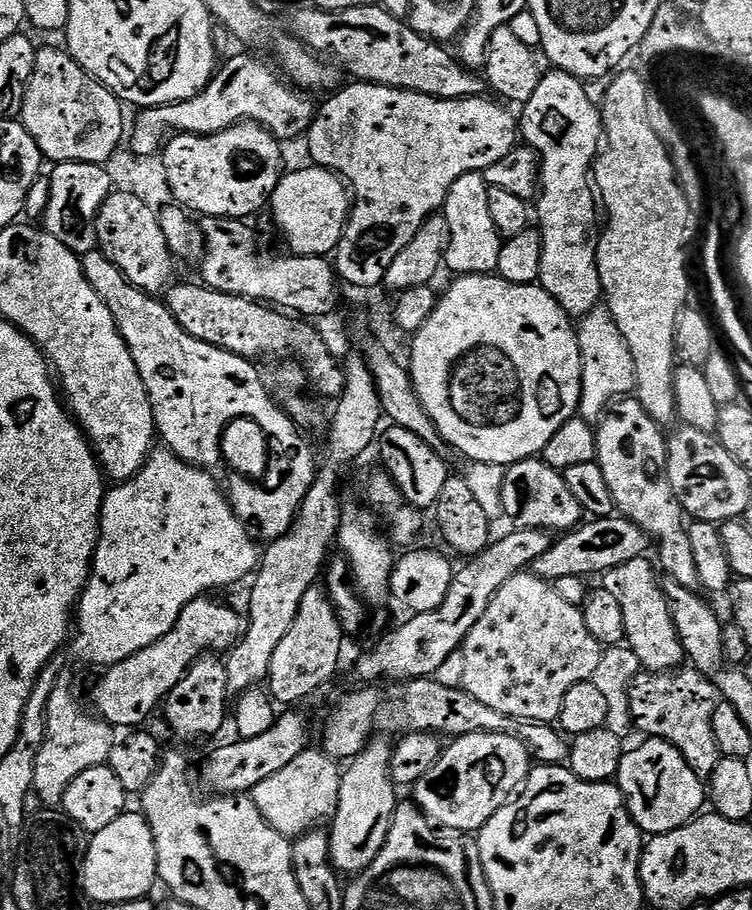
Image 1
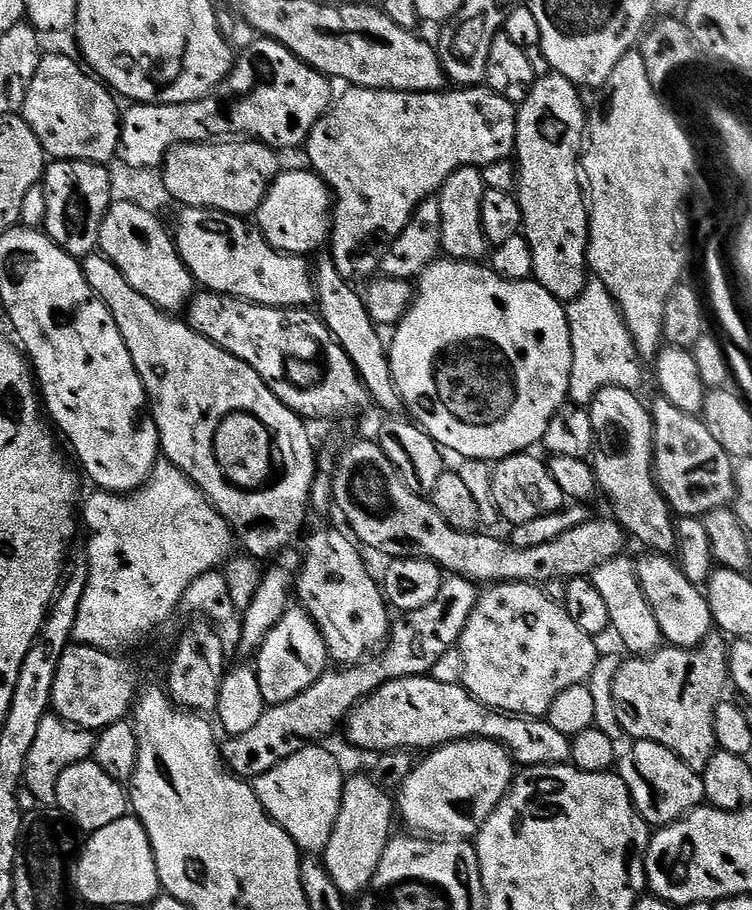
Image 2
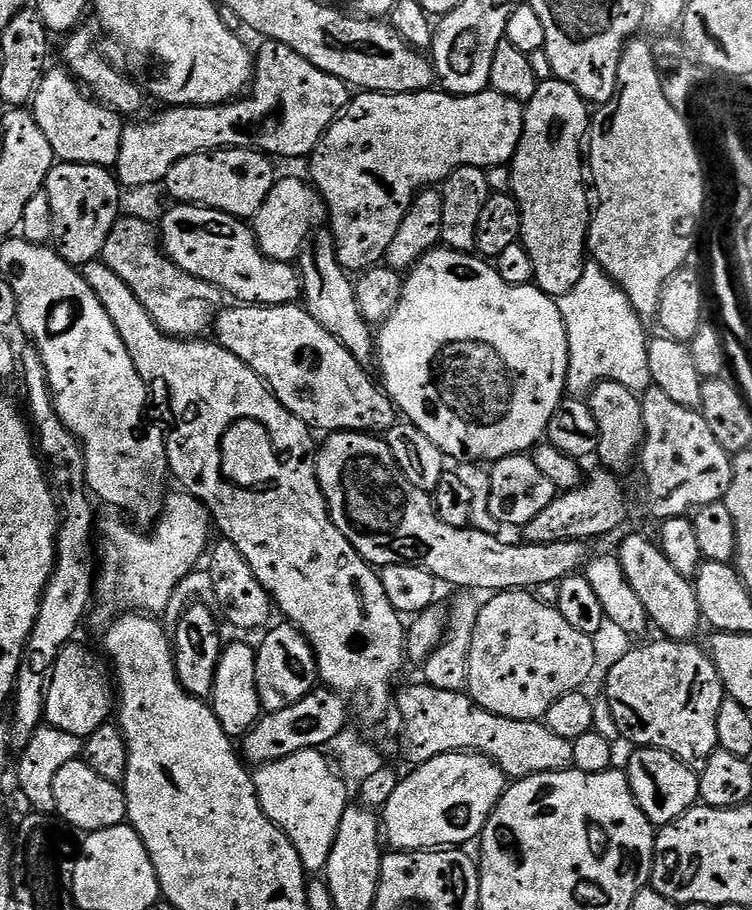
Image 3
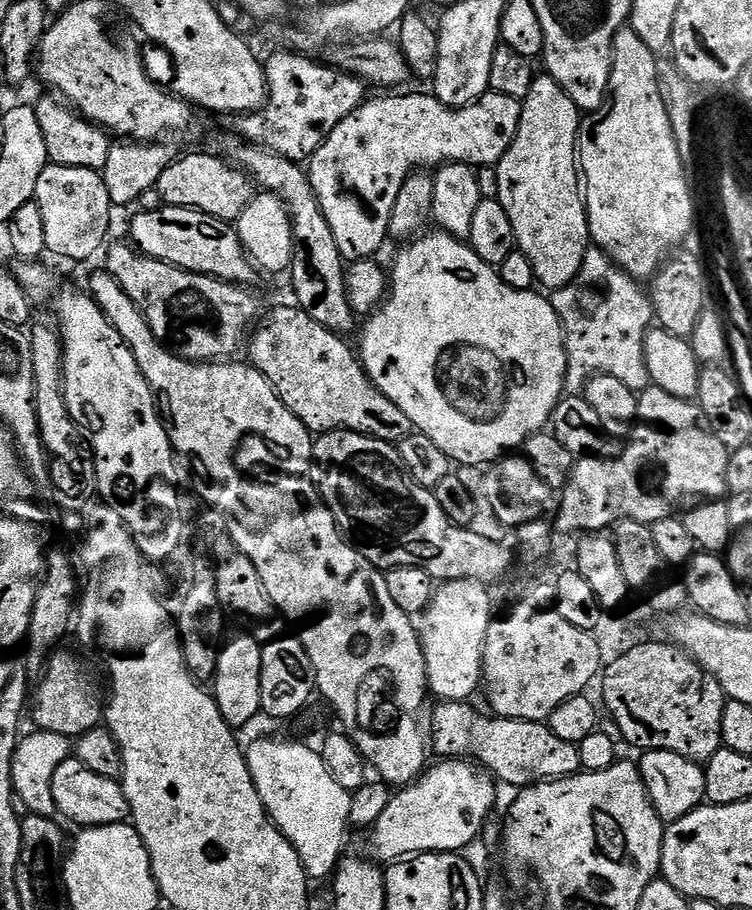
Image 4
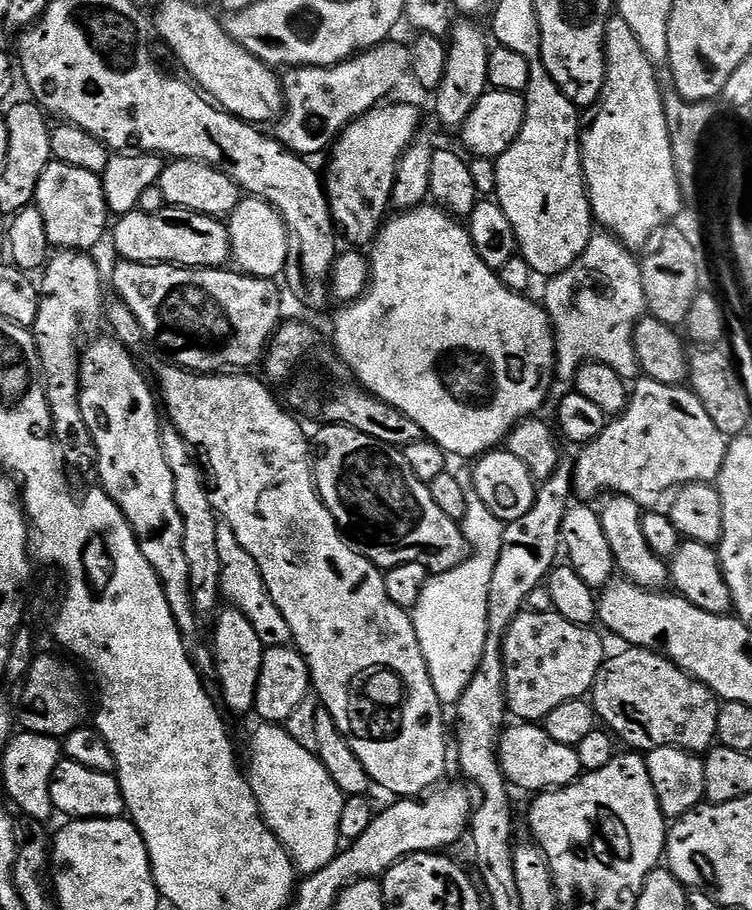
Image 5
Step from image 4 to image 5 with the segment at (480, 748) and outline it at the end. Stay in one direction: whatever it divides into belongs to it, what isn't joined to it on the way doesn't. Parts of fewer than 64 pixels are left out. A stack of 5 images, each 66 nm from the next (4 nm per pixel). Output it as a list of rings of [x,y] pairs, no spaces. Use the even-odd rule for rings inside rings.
[[[516,722],[505,727],[500,734],[498,755],[504,778],[513,789],[539,794],[550,792],[553,788],[565,788],[579,780],[582,769],[575,748],[562,742],[554,742],[547,730],[536,722]]]

